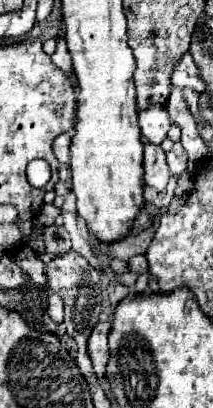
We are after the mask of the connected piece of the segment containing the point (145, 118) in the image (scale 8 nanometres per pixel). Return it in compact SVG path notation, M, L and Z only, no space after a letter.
M152 104L146 110L138 112L138 120L140 120L142 136L152 144L160 144L164 136L168 134L170 116L168 116L166 106L162 104Z

